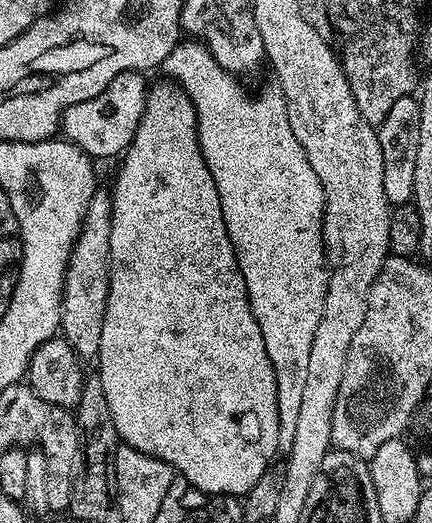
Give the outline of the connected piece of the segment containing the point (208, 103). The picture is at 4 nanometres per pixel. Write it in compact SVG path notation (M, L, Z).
M194 38L183 39L168 54L160 66L171 81L182 87L184 94L196 110L198 141L208 162L208 174L216 182L216 194L220 194L220 210L224 214L224 226L234 247L236 262L244 278L250 309L264 334L264 350L272 362L276 374L276 414L278 415L278 447L289 450L296 435L304 385L308 379L308 357L312 351L312 338L316 338L316 326L324 314L324 298L328 294L330 270L326 263L326 243L322 241L322 215L326 209L324 190L304 146L296 142L292 134L292 122L288 122L288 106L281 88L271 86L259 96L249 96L242 89L237 75L227 72L212 58L209 48Z

